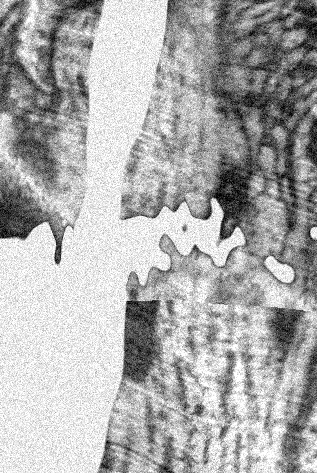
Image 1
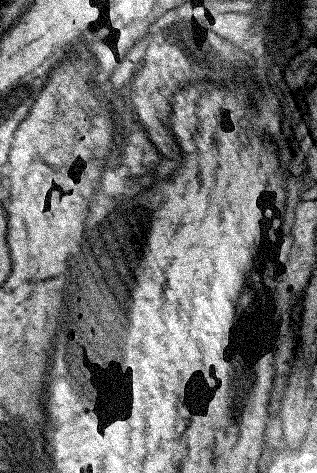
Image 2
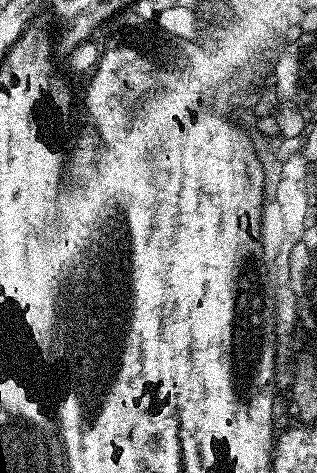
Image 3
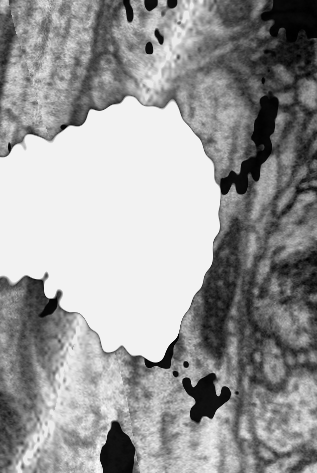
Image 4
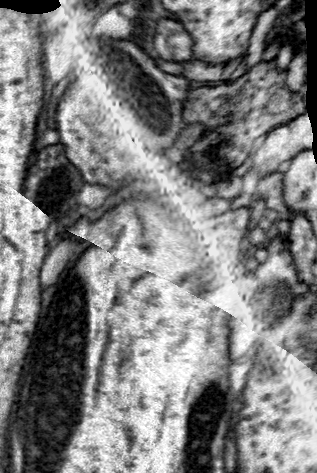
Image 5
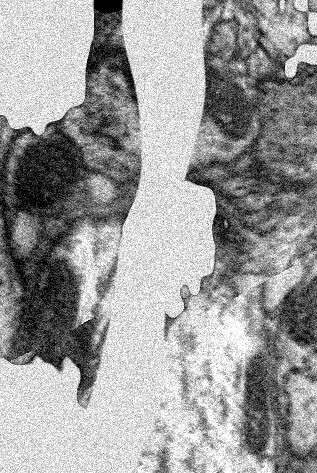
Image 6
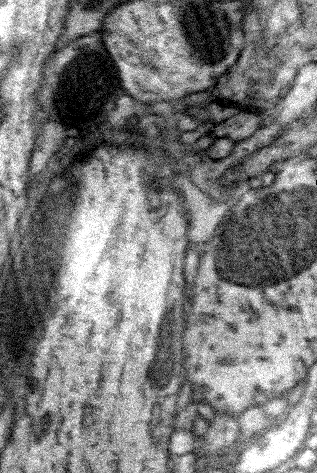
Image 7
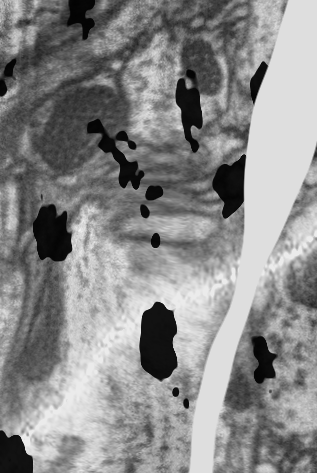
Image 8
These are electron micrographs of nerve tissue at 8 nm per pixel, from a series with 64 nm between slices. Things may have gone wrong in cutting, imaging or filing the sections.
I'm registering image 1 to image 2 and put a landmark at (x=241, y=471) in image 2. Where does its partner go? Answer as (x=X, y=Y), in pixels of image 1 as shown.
(x=279, y=426)

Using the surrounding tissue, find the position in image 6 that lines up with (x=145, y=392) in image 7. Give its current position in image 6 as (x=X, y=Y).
(x=246, y=459)

